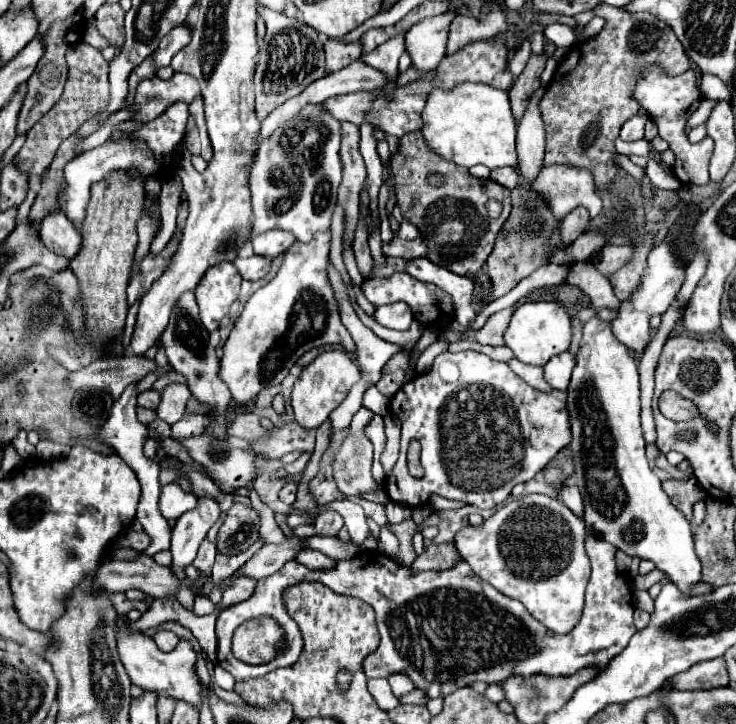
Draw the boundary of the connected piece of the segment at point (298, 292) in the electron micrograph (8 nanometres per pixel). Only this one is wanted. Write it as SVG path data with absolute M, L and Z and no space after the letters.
M318 232L318 236L308 244L296 242L286 252L278 274L246 302L222 348L218 372L238 410L246 408L268 382L280 384L294 362L312 348L342 344L344 350L358 358L356 344L340 322L334 292L326 276L328 252L330 232Z

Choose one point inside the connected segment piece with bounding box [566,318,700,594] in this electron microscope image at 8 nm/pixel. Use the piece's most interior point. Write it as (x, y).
(623, 502)

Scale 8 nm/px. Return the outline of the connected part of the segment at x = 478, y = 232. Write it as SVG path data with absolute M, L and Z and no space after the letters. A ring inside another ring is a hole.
M408 132L400 138L398 152L392 156L392 172L396 182L396 204L402 210L402 218L414 224L428 246L428 260L454 272L476 274L484 268L484 262L494 246L494 238L510 212L510 190L494 180L474 178L466 168L434 156L426 144L422 144L420 132ZM428 172L442 172L446 184L432 188L426 184ZM496 198L504 210L498 218L490 218L486 212L486 200Z

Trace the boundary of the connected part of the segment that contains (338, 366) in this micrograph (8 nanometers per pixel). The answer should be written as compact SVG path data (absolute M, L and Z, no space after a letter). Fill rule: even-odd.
M322 352L318 354L300 374L300 378L294 384L292 390L292 408L294 408L294 416L296 422L306 428L306 430L314 430L318 426L322 426L328 420L328 414L348 396L350 388L360 380L360 370L358 366L350 360L350 356L346 352Z

